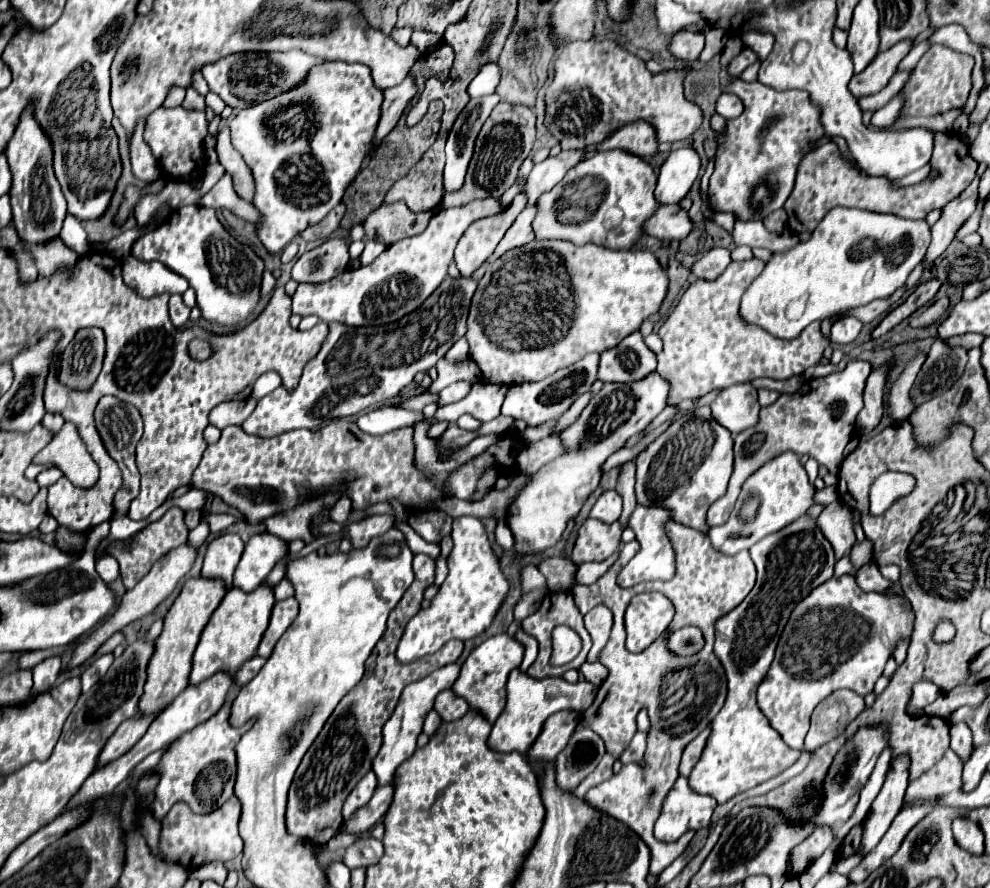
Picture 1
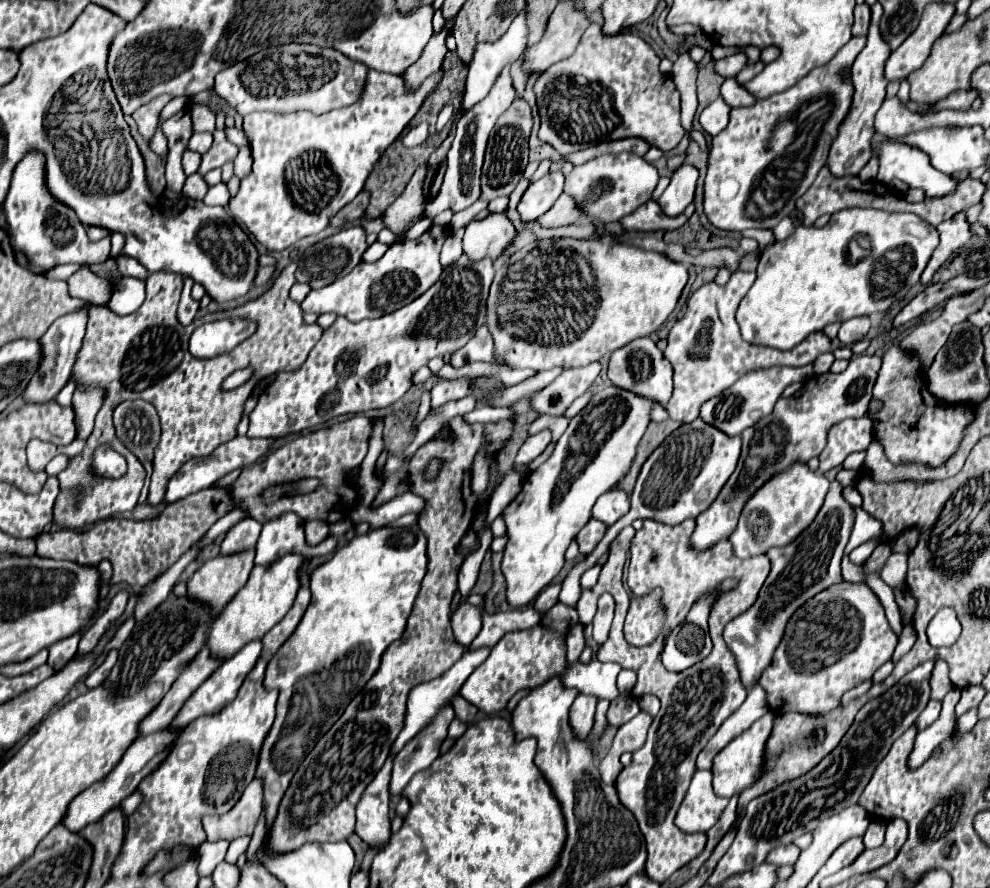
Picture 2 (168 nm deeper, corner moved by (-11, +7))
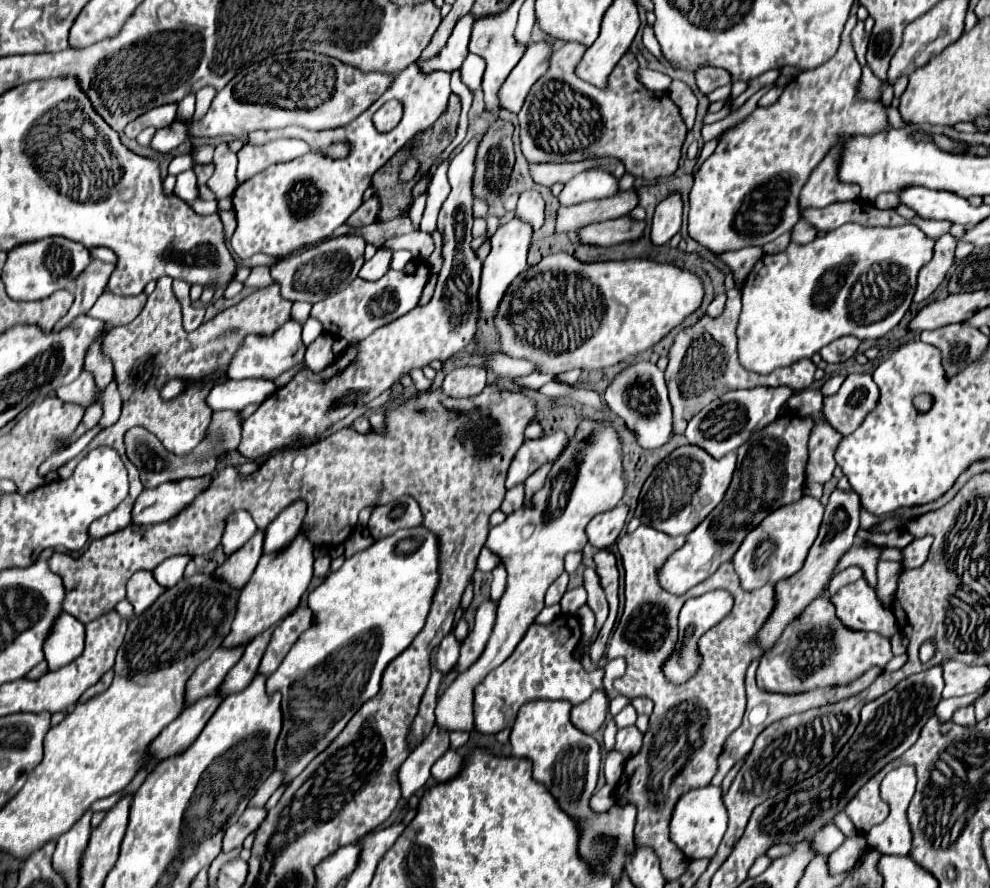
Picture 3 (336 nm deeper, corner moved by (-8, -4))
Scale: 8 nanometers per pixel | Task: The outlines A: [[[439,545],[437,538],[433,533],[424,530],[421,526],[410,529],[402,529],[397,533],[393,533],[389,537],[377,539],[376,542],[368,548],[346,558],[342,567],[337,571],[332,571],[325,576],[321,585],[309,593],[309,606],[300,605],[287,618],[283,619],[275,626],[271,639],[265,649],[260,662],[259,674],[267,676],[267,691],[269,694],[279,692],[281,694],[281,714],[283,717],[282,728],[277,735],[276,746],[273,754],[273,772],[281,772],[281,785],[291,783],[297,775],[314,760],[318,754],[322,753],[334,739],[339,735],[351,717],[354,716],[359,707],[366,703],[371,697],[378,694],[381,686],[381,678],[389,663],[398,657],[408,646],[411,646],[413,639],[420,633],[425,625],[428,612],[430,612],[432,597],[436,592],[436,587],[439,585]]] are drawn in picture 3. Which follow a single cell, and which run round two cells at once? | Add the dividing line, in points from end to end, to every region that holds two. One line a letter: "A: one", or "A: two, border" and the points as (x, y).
A: two, border (309, 606), (312, 613), (309, 627), (295, 640), (284, 658), (267, 676)

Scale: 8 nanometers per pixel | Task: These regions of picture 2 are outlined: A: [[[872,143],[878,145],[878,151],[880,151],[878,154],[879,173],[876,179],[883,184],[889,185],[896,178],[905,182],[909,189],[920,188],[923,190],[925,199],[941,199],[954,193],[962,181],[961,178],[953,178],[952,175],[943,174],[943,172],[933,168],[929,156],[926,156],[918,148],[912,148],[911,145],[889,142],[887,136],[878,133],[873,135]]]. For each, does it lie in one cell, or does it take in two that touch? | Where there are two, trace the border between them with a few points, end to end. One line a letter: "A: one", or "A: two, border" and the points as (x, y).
A: one

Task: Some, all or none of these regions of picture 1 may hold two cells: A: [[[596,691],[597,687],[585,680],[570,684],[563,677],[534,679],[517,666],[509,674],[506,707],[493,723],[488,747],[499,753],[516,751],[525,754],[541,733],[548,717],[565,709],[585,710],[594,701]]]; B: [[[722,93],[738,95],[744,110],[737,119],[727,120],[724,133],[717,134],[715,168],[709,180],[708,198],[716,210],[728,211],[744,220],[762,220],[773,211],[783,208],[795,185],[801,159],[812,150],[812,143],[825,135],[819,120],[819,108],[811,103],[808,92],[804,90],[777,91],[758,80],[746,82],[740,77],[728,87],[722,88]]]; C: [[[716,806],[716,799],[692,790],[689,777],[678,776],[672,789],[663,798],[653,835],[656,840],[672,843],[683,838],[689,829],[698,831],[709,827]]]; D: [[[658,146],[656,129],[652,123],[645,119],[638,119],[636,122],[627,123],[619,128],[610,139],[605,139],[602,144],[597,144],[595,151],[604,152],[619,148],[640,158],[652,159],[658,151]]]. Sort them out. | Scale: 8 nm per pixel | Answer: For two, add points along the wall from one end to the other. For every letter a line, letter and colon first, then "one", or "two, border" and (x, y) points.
A: one
B: one
C: one
D: one

